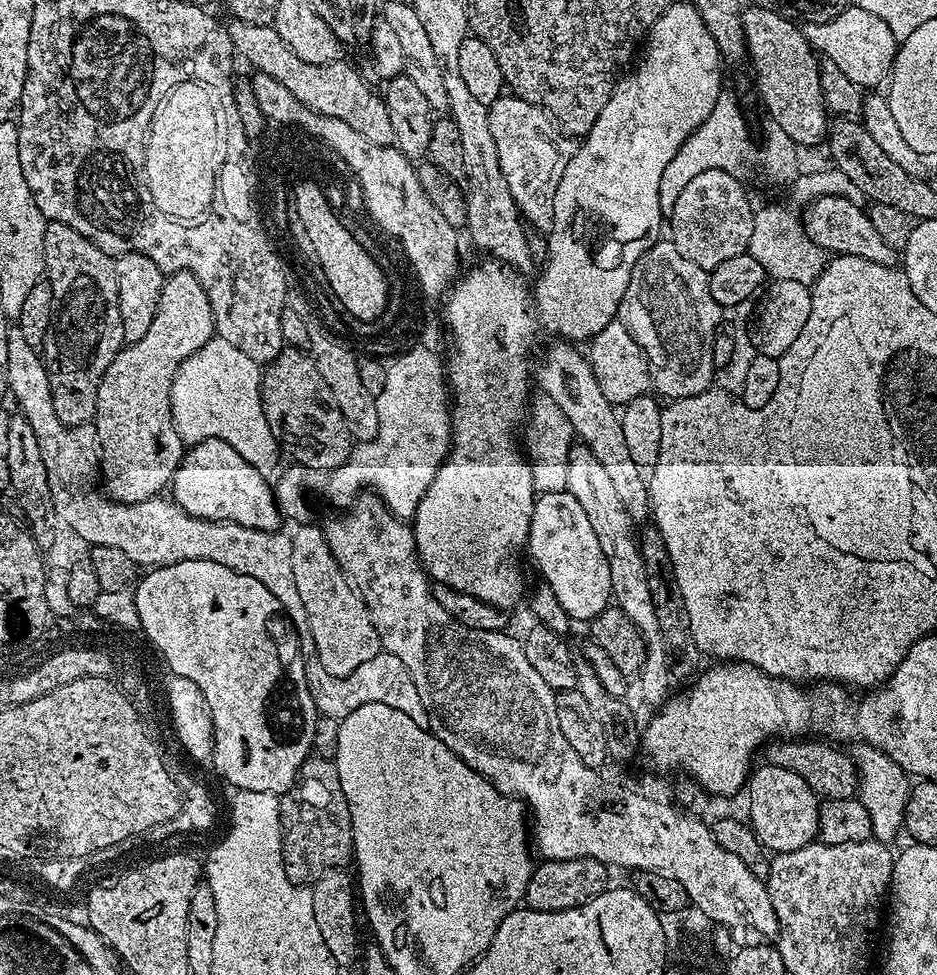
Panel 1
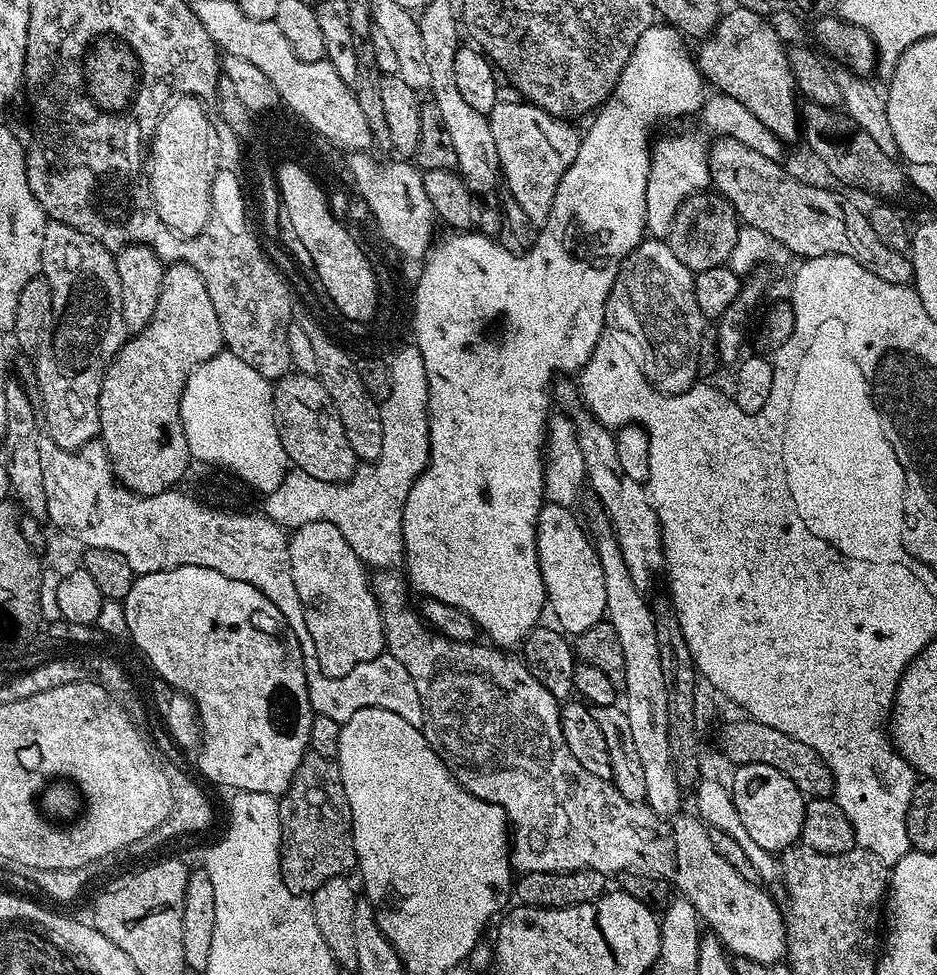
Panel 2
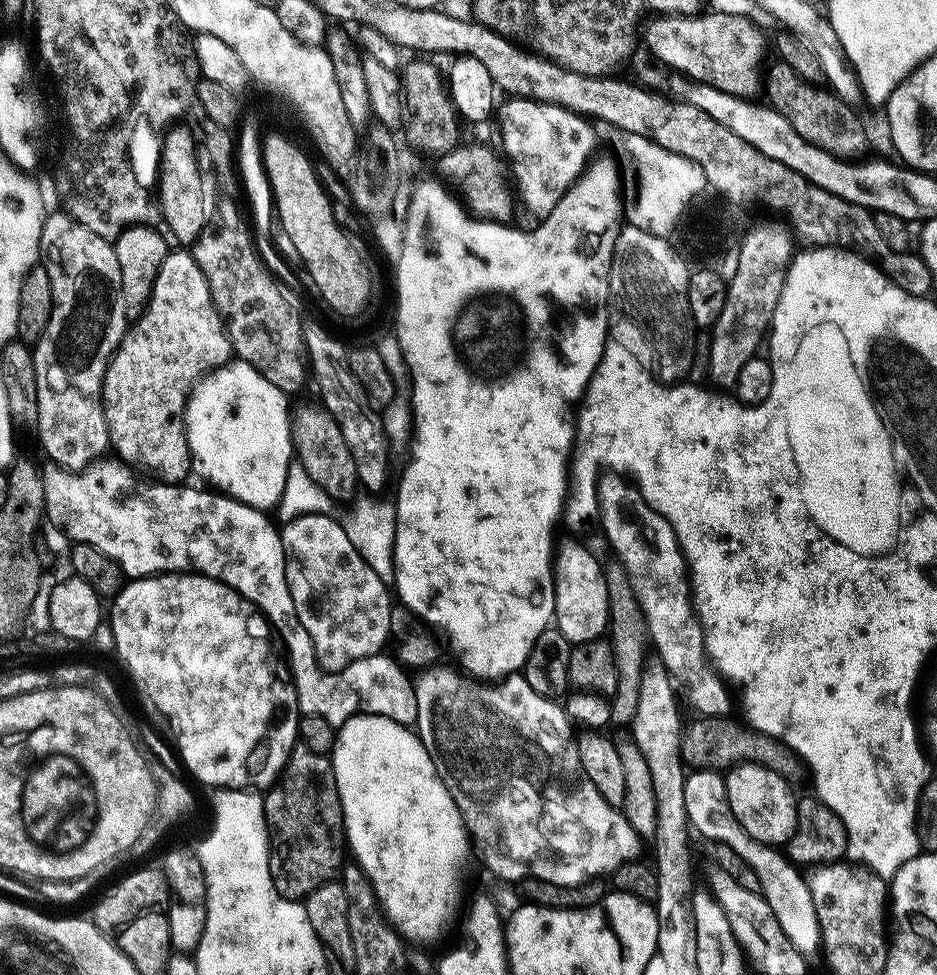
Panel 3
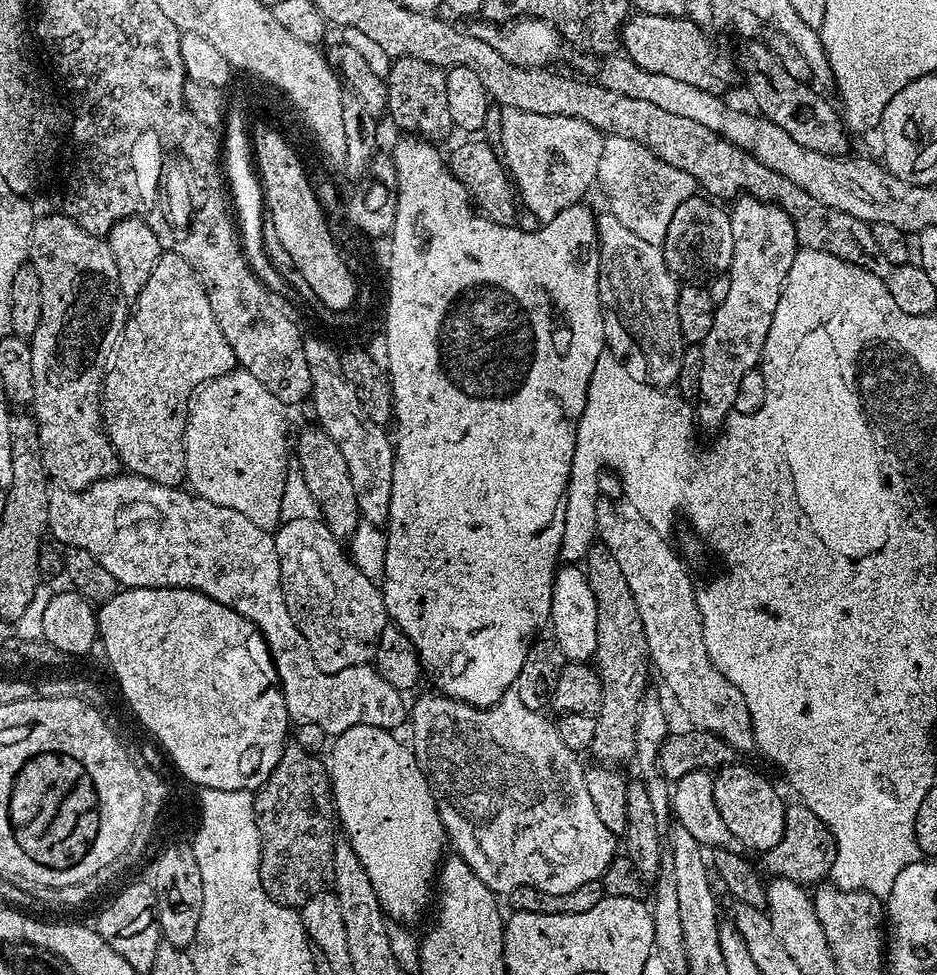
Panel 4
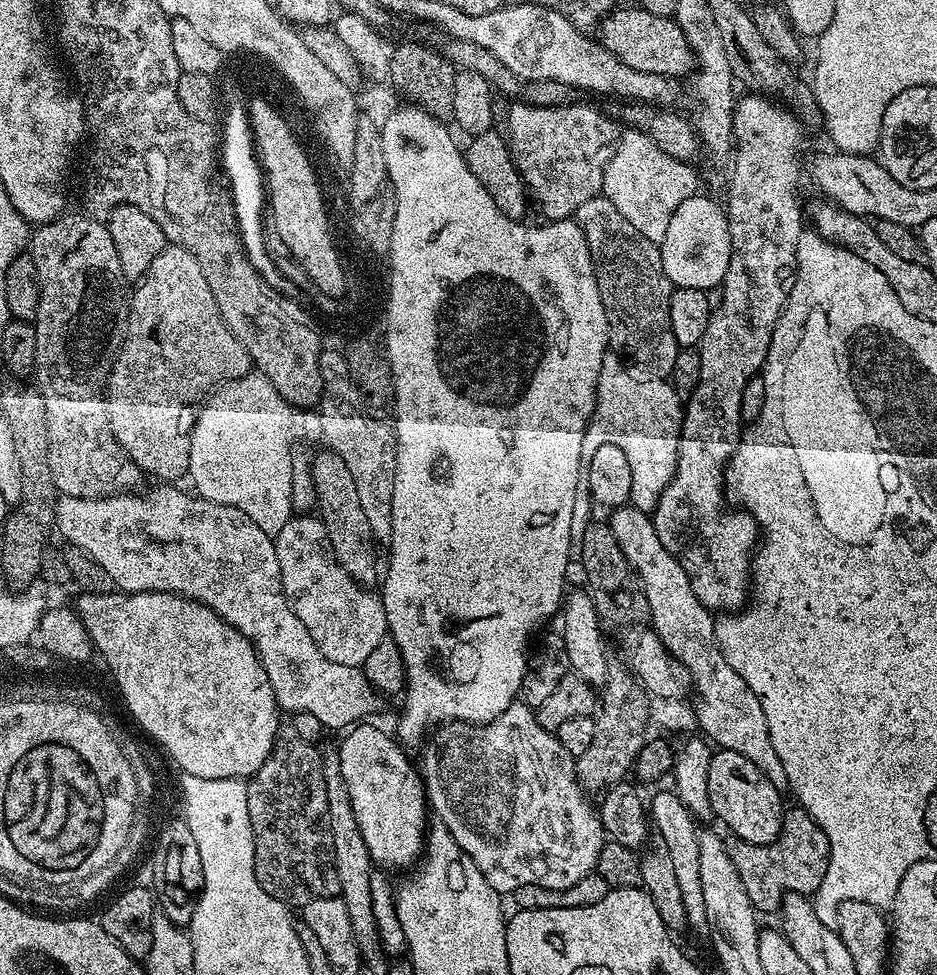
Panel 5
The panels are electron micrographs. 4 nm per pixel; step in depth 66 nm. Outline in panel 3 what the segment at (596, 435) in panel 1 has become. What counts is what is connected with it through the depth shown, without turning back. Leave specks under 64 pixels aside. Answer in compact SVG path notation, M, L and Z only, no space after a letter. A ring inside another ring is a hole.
M612 470L605 473L596 485L600 524L613 554L617 556L615 559L628 576L633 596L644 616L647 637L651 645L653 642L656 646L655 655L665 664L673 681L681 681L686 686L688 698L699 715L725 715L730 706L730 690L714 671L705 653L704 632L692 606L684 555L680 552L674 530L623 475Z

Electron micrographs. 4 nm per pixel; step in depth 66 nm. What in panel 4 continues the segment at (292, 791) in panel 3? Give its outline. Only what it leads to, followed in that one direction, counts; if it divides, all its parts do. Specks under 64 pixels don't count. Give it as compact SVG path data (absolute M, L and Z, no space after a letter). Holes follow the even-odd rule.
M298 743L285 744L278 766L274 766L270 778L254 796L256 825L260 831L260 884L277 904L302 906L325 887L332 874L338 816L334 811L330 772L320 758L317 753L303 749Z

